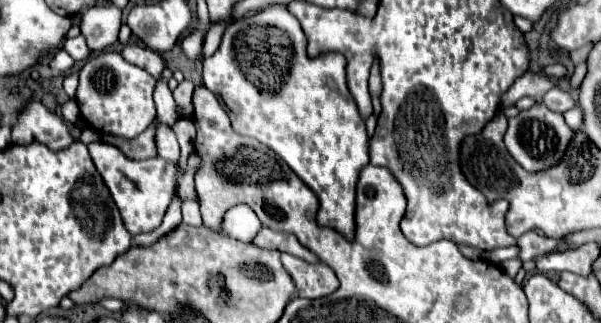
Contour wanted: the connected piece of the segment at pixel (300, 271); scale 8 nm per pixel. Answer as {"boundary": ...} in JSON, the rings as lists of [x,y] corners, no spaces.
{"boundary":[[[281,253],[281,261],[285,271],[291,275],[299,297],[319,299],[331,295],[339,287],[337,275],[325,263],[309,265],[307,261],[293,257],[289,253]]]}

